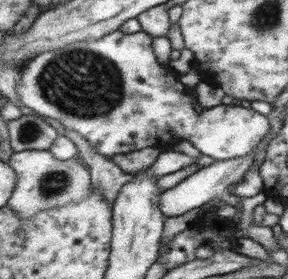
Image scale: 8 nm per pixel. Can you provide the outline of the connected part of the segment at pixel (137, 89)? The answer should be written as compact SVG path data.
M121 29L95 41L80 41L56 50L40 53L39 57L21 67L20 81L16 85L18 100L38 115L58 120L64 128L78 132L105 157L126 154L154 146L156 142L191 142L202 154L216 161L245 156L257 147L271 126L263 114L241 105L224 104L197 112L192 104L190 92L180 84L178 76L170 76L170 70L160 66L156 60L153 36L140 30L126 34Z

